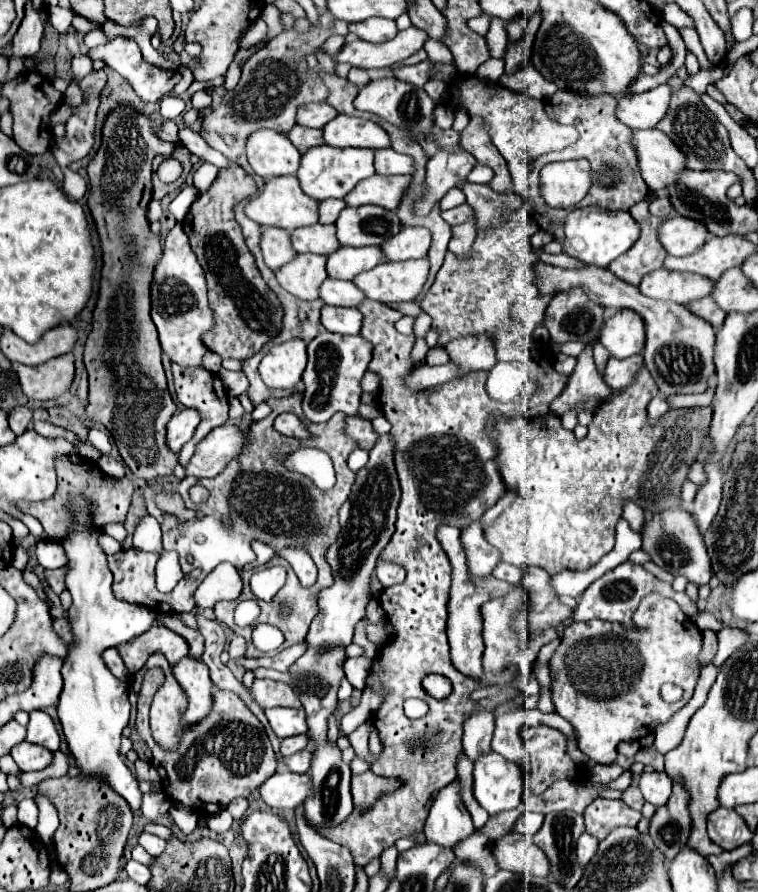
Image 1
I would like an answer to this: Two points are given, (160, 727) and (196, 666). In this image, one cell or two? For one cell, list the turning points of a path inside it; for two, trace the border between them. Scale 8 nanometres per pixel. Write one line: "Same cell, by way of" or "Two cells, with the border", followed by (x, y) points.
Two cells, with the border (174, 667), (175, 678), (188, 696), (187, 711), (183, 714), (182, 721), (191, 726)

